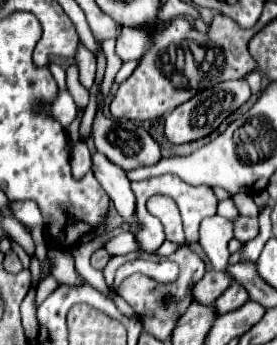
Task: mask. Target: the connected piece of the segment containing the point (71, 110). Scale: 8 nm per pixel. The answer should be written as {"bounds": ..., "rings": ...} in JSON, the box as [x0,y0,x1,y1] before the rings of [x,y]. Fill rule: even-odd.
{"bounds":[39,91,77,127],"rings":[[[59,91],[57,101],[49,107],[41,107],[39,111],[49,111],[53,117],[59,119],[59,123],[63,127],[69,127],[73,123],[73,119],[77,117],[77,105],[75,105],[73,97],[67,91]]]}

